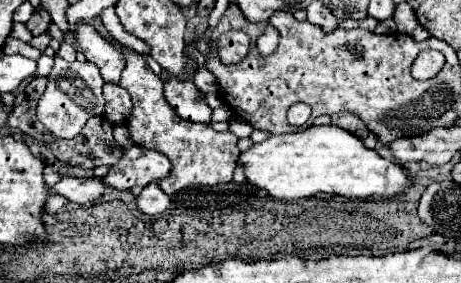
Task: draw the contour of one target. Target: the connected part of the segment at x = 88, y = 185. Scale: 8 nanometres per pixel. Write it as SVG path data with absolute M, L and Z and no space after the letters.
M63 176L53 188L53 194L59 194L63 198L67 198L69 202L81 202L81 204L89 204L89 202L97 202L101 198L105 190L105 184L101 182L101 178L69 178Z

